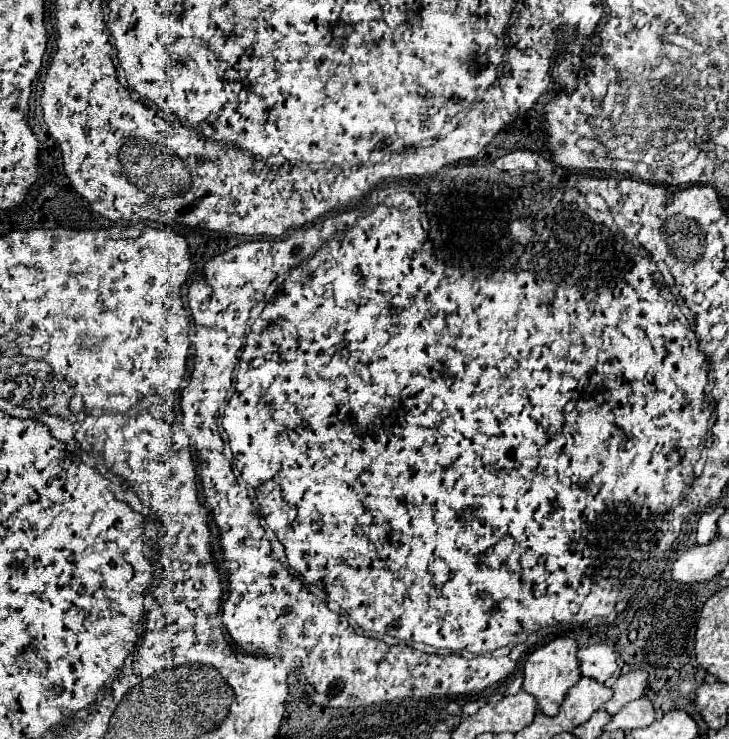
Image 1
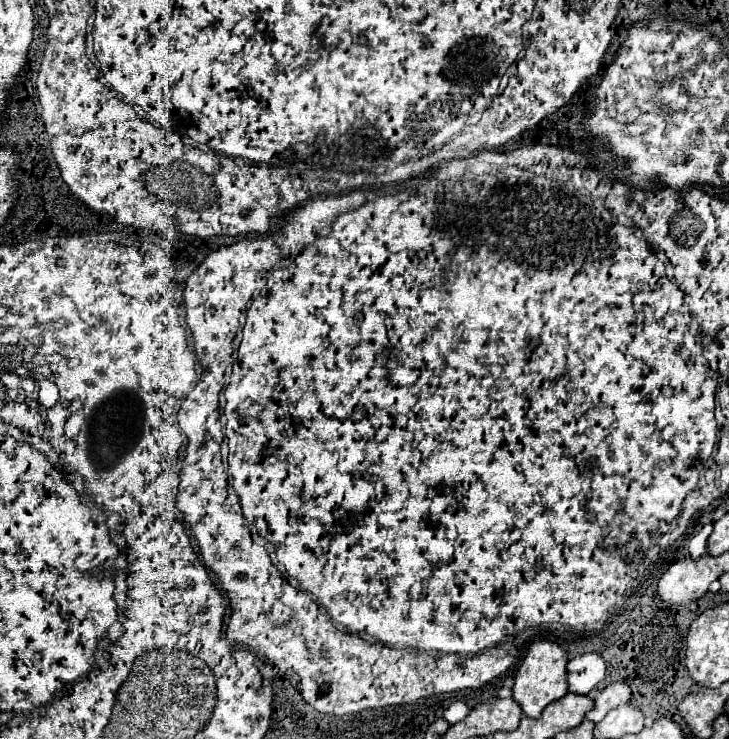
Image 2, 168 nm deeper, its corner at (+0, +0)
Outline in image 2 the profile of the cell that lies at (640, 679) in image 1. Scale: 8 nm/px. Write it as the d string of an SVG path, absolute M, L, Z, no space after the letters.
M620 681L620 683L612 683L608 685L606 689L602 689L600 697L594 699L594 709L586 713L586 719L598 723L606 717L608 711L612 711L614 707L618 705L624 705L628 703L632 697L632 691L630 691L630 685L626 681Z

